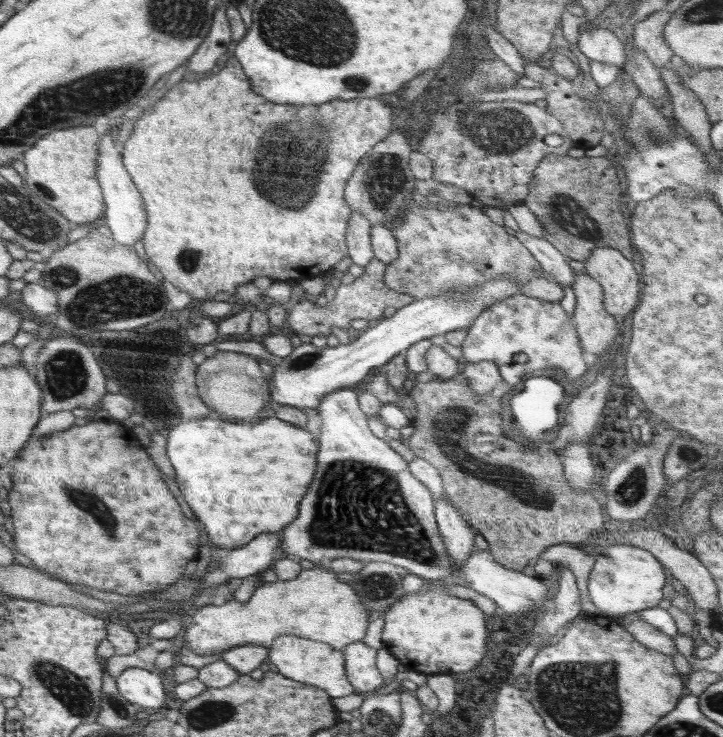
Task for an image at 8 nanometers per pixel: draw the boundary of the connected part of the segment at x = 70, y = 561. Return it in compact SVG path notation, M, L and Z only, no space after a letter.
M116 420L90 422L84 426L73 426L66 431L44 435L43 437L31 439L26 443L25 449L12 462L10 478L12 479L12 489L9 491L8 504L11 508L11 517L14 524L13 544L20 554L32 560L32 564L39 568L41 572L46 572L49 576L57 576L59 580L67 583L81 584L98 588L106 592L117 592L124 596L138 596L145 592L163 590L169 584L176 583L180 576L184 576L186 564L190 560L195 560L198 555L198 530L192 520L188 520L174 494L168 490L166 483L160 475L160 470L151 457L144 452L143 445L138 444L137 437L133 434L132 427L127 422L117 422Z

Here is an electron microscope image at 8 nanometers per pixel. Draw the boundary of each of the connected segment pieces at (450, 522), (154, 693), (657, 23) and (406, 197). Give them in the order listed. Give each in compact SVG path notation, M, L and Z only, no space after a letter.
M446 496L436 502L434 512L439 533L443 538L442 542L453 560L453 565L461 565L468 555L476 550L475 534L470 531L468 521L460 514L460 511L446 500Z
M129 667L115 678L117 690L128 702L144 708L165 706L161 675L140 667Z
M655 11L634 24L634 46L645 52L657 68L668 66L673 55L673 50L663 37L664 27L671 16L672 13L668 11Z
M390 133L360 160L350 176L344 189L346 204L352 212L366 216L370 226L378 225L391 229L406 216L417 180L410 171L409 162L412 152L404 134Z

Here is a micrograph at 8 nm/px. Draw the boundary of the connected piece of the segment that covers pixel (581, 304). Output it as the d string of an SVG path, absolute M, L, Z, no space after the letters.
M577 273L574 281L571 288L576 295L576 304L572 321L582 350L588 358L590 354L602 356L618 334L618 319L604 310L603 289L598 282L586 273Z

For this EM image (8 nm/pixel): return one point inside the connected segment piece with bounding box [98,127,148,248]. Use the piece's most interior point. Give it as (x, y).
(125, 215)

